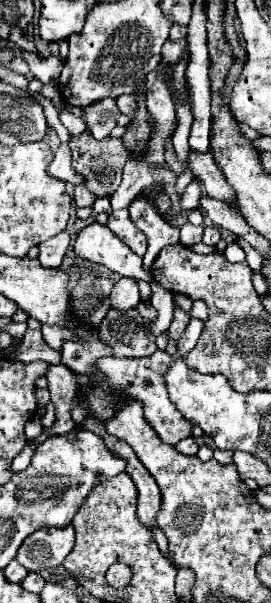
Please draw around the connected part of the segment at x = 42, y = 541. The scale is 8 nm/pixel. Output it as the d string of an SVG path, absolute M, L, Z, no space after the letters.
M41 528L27 536L17 552L17 562L29 572L41 572L63 564L67 554L73 550L75 532L67 528Z

